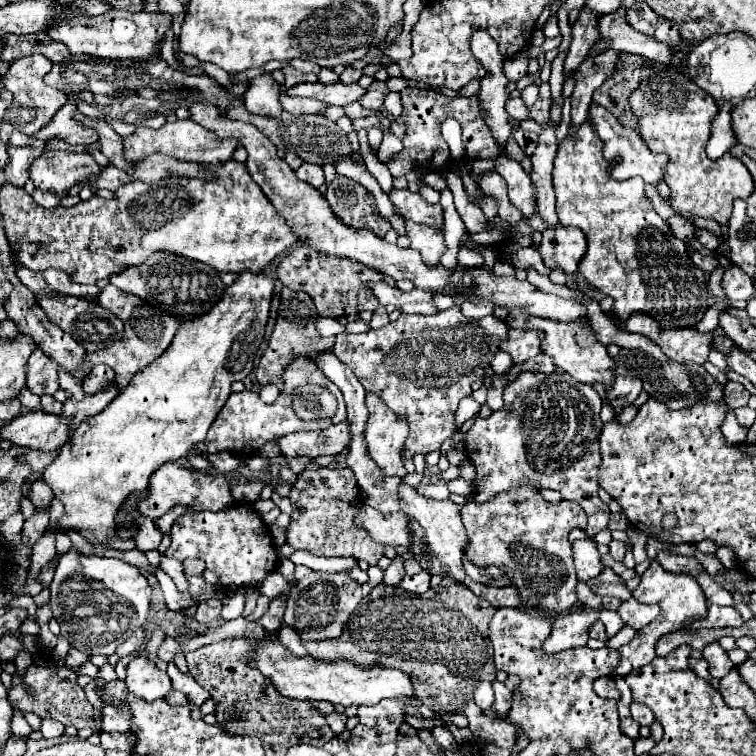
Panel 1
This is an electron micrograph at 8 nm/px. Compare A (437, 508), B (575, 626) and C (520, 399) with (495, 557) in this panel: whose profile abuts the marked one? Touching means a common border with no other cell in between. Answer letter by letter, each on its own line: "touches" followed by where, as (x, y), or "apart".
A: touches (465, 531)
B: touches (564, 613)
C: touches (497, 493)

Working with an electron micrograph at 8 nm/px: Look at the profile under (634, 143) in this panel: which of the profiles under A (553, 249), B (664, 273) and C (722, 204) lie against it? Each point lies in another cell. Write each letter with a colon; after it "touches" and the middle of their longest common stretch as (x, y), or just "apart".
A: apart
B: touches (610, 159)
C: touches (655, 152)

